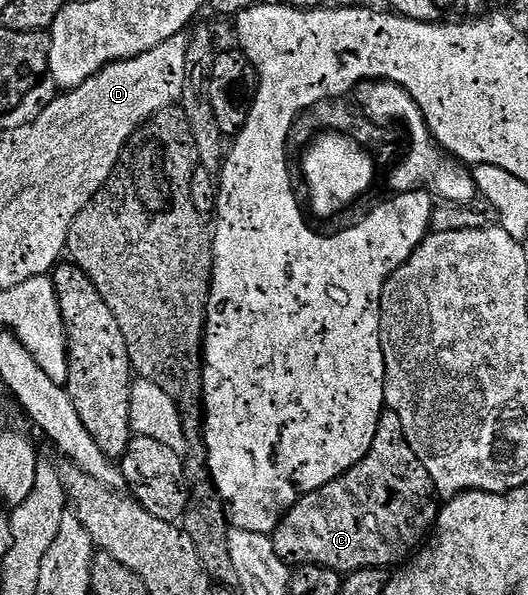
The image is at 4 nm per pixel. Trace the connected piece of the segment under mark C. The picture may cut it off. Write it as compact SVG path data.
M384 408L379 416L377 435L366 455L349 472L325 483L325 487L302 494L299 502L279 520L270 539L277 555L288 567L320 565L340 575L362 569L390 570L402 566L428 540L440 508L433 479L429 471L425 471L421 459L413 455L413 447L409 447L409 439L405 439L401 427L401 418L393 410Z

